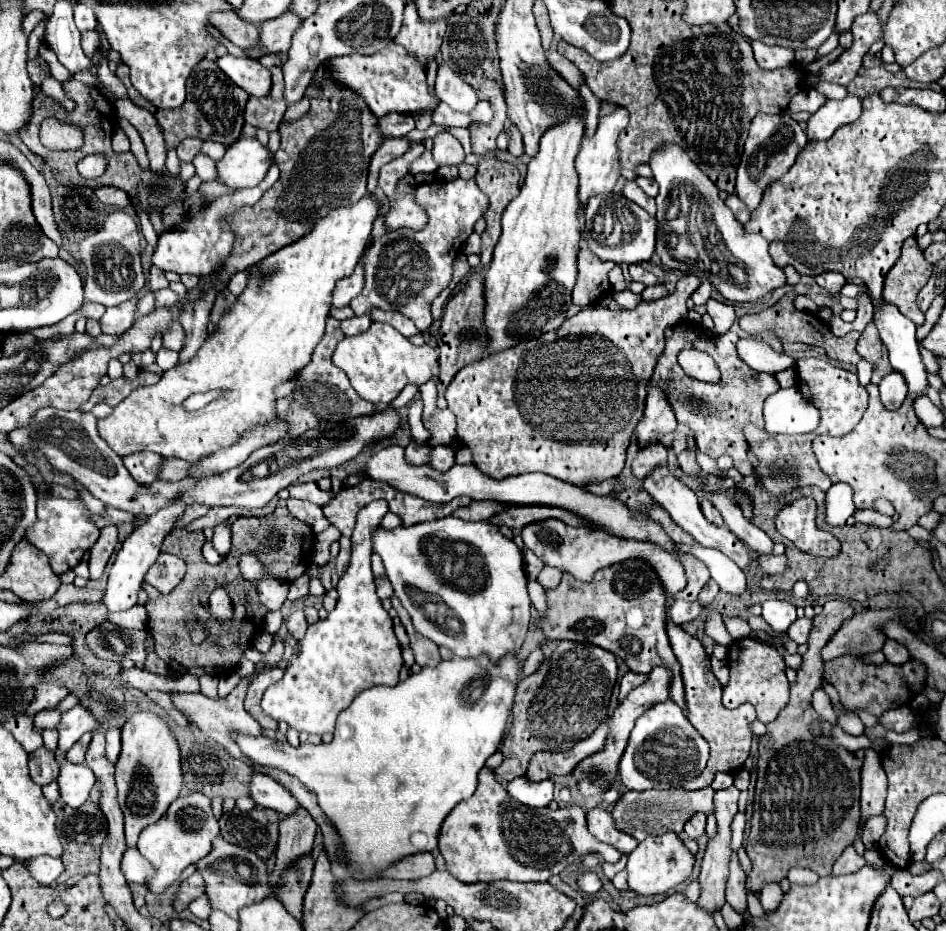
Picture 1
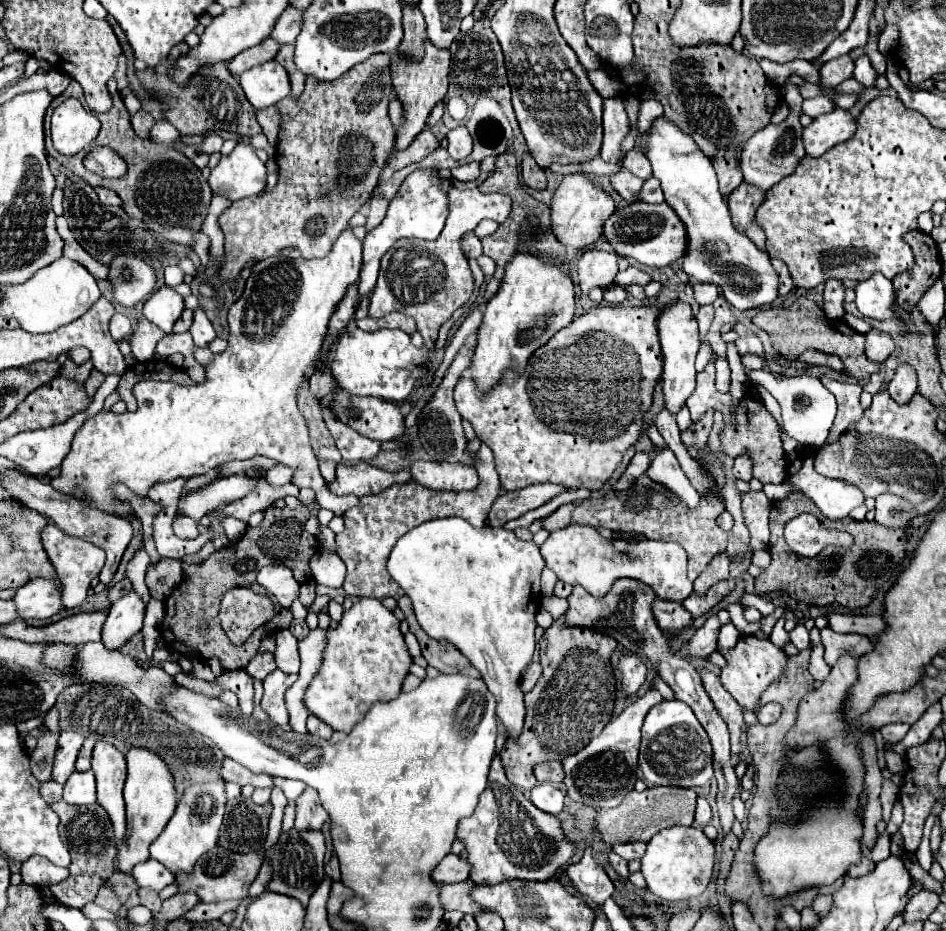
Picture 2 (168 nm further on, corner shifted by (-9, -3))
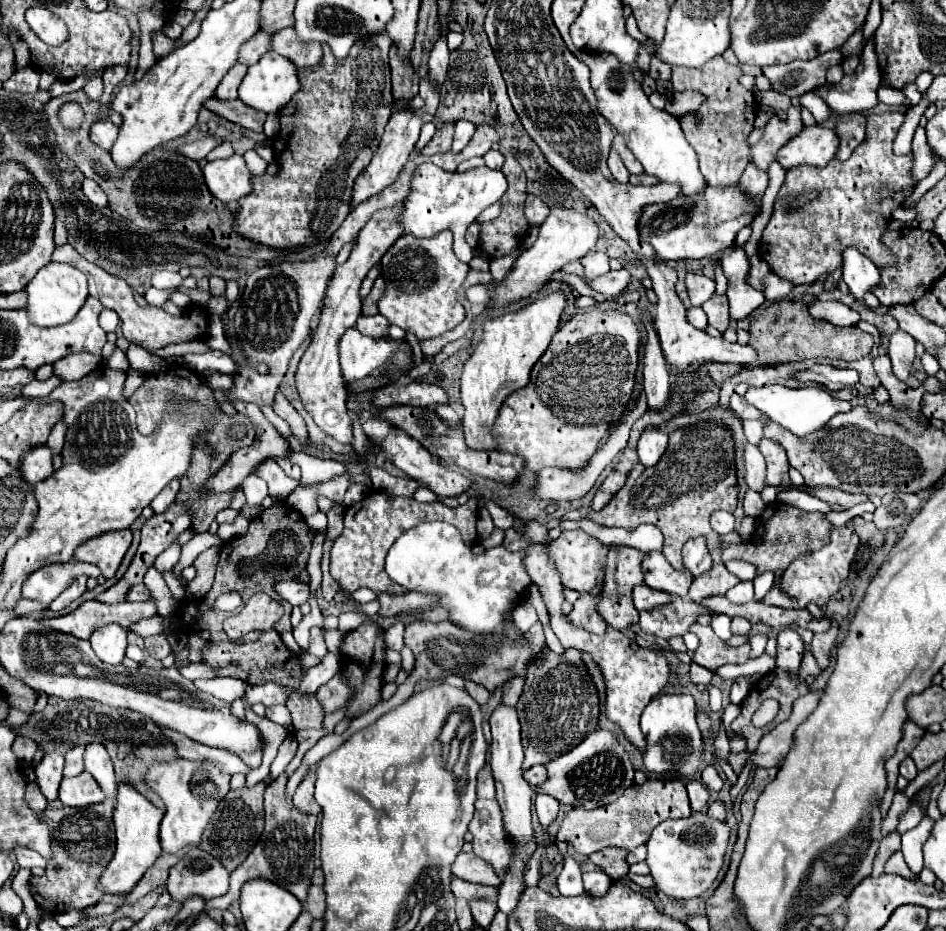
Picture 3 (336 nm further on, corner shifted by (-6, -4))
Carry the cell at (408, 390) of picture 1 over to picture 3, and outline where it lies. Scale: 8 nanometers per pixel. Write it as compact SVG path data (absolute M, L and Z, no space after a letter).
M398 207L380 211L378 215L372 215L370 223L358 233L358 241L354 245L348 261L338 267L338 271L334 273L334 279L330 281L330 291L326 293L324 307L322 307L320 321L314 331L312 343L306 349L306 353L298 365L298 371L296 371L296 387L298 387L300 399L306 407L306 411L312 415L316 425L326 435L330 435L332 439L336 439L340 443L352 443L354 435L352 435L352 421L350 421L348 409L344 405L348 393L346 393L346 381L342 379L340 363L338 363L338 341L344 335L344 331L354 327L356 319L360 317L360 293L358 291L360 291L360 285L362 285L366 273L370 271L372 265L376 265L380 261L380 257L394 243L394 239L398 239L402 235L402 231L398 231L398 227L394 227L394 215L398 215Z

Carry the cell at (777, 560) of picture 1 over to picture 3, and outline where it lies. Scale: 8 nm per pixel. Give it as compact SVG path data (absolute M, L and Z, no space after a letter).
M714 561L712 569L708 573L694 579L694 583L690 585L688 599L694 603L700 603L702 599L708 599L714 595L724 595L730 587L734 587L738 583L740 583L740 579L734 577L734 573L730 573L724 563Z

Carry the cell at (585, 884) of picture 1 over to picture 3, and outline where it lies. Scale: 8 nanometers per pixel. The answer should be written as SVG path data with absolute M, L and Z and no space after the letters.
M586 871L582 873L582 881L588 895L606 895L612 885L612 879L602 871Z

